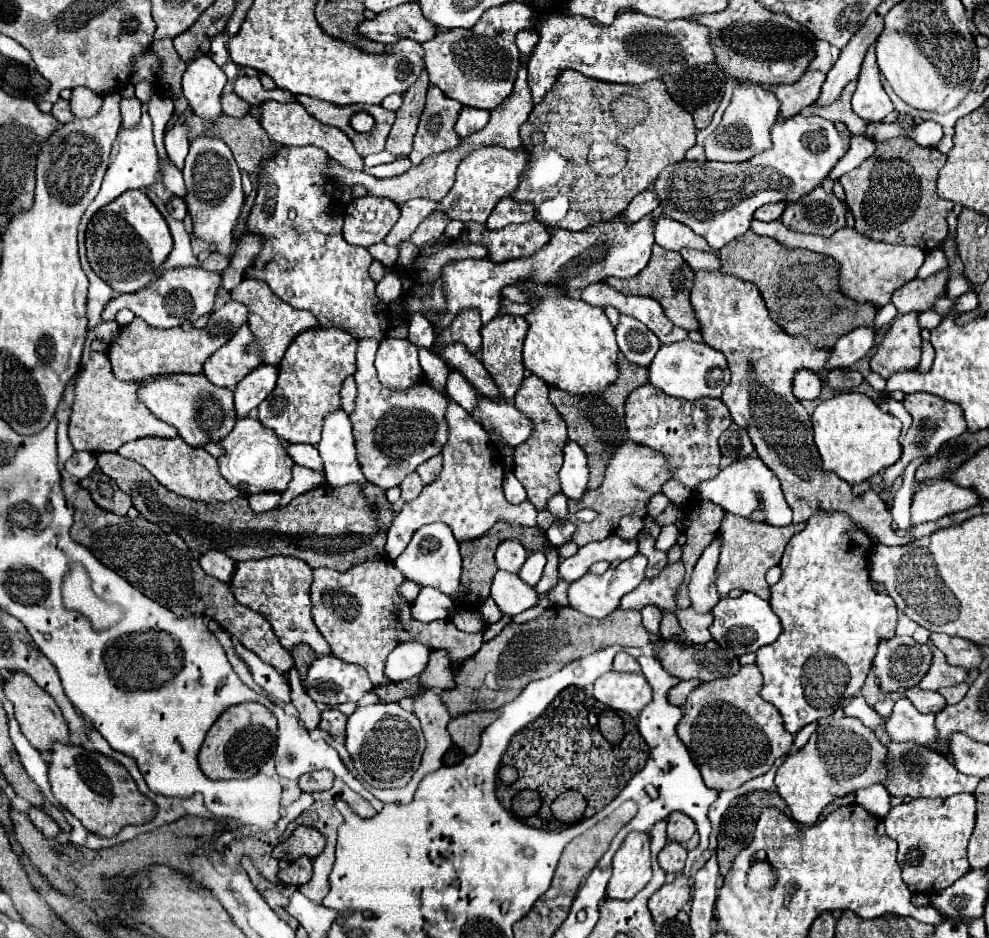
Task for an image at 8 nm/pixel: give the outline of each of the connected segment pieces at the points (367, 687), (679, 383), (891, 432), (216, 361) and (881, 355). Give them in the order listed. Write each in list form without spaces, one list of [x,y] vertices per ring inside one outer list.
[[[319,655],[307,671],[305,693],[325,705],[339,705],[345,701],[359,701],[373,689],[363,667],[347,663],[335,655]]]
[[[691,339],[673,345],[663,345],[653,363],[649,365],[649,383],[663,389],[667,395],[683,399],[699,397],[721,397],[721,391],[729,383],[729,367],[725,355],[705,343],[693,343]]]
[[[841,393],[819,403],[811,423],[823,471],[833,471],[849,485],[871,479],[901,457],[901,443],[897,441],[901,421],[893,419],[893,415],[885,415],[869,397],[861,393]]]
[[[241,325],[231,341],[217,349],[209,361],[205,361],[203,373],[219,387],[235,387],[259,365],[261,357],[253,347],[253,335],[249,335],[247,325]]]
[[[917,313],[897,317],[871,357],[871,371],[883,379],[905,367],[917,367],[921,359],[921,329]]]

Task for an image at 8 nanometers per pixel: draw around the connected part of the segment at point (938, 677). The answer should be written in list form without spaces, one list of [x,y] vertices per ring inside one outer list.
[[[933,649],[933,667],[925,675],[925,679],[919,683],[919,687],[929,689],[929,691],[937,691],[941,687],[959,685],[967,677],[969,677],[969,671],[961,671],[961,667],[951,667],[947,663],[947,657],[939,649]]]

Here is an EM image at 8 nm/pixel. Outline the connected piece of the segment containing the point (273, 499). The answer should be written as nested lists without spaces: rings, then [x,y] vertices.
[[[277,491],[249,495],[249,505],[251,505],[253,511],[257,511],[257,513],[277,509],[277,507],[279,507],[279,501],[281,501],[281,493],[277,493]]]

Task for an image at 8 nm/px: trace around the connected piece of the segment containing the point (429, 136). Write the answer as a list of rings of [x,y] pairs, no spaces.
[[[435,85],[427,91],[427,105],[415,133],[413,151],[409,159],[413,165],[419,165],[425,157],[453,151],[459,145],[459,135],[455,133],[455,121],[463,105],[445,97]]]

